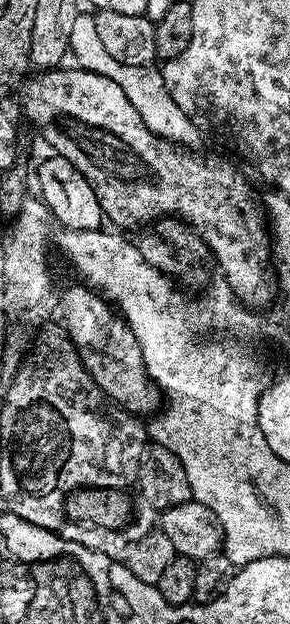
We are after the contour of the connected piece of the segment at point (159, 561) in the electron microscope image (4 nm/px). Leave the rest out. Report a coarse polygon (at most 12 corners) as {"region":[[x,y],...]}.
{"region":[[145,502],[125,528],[66,522],[68,542],[157,585],[176,553]]}

